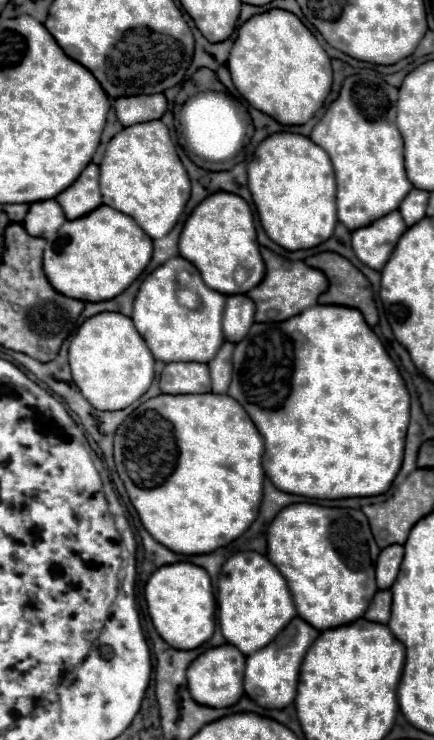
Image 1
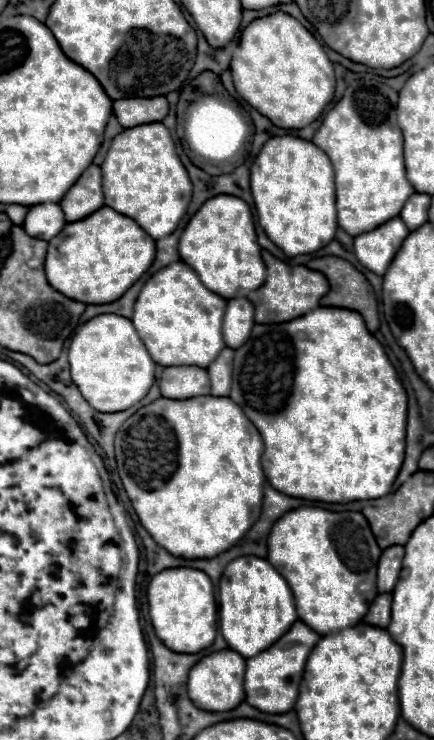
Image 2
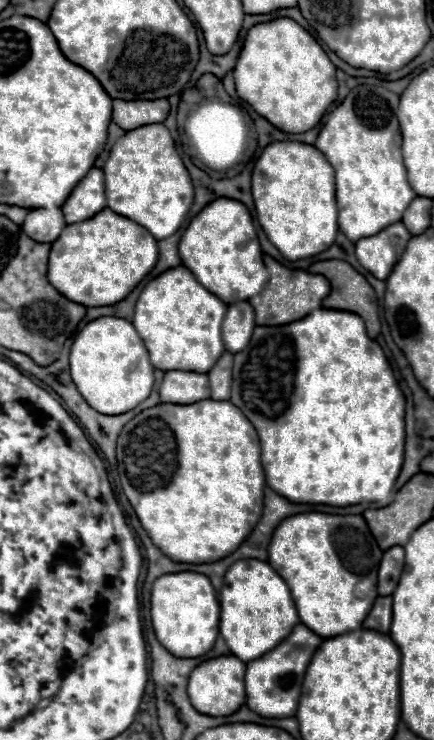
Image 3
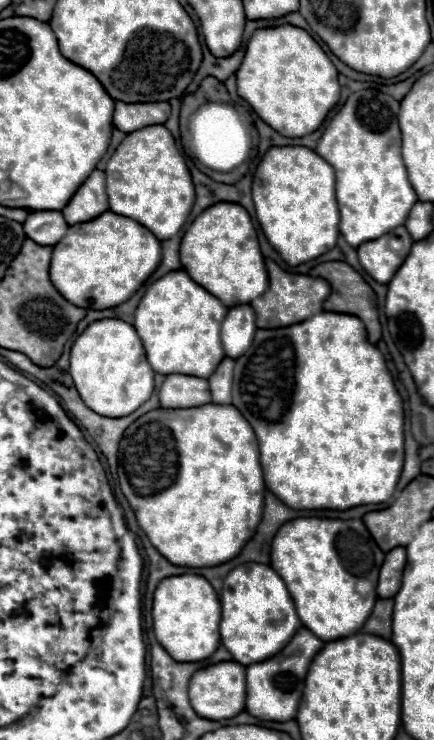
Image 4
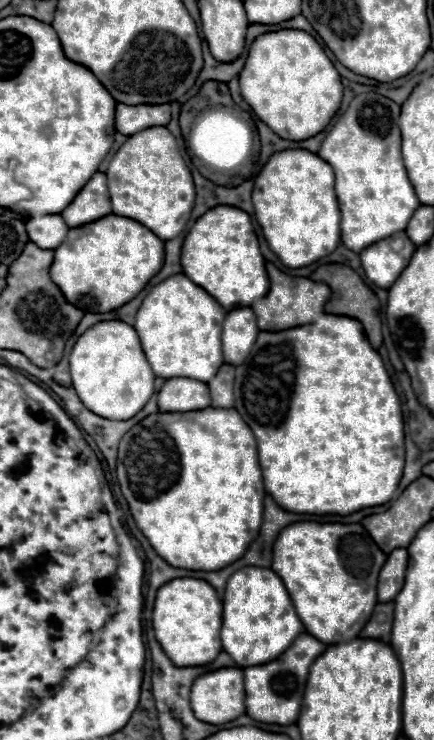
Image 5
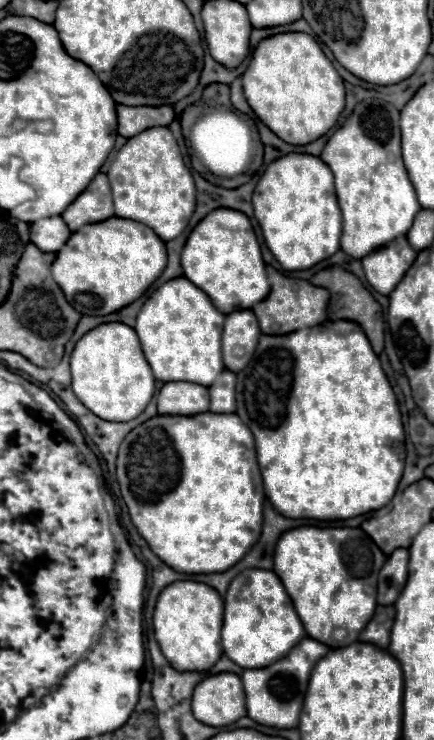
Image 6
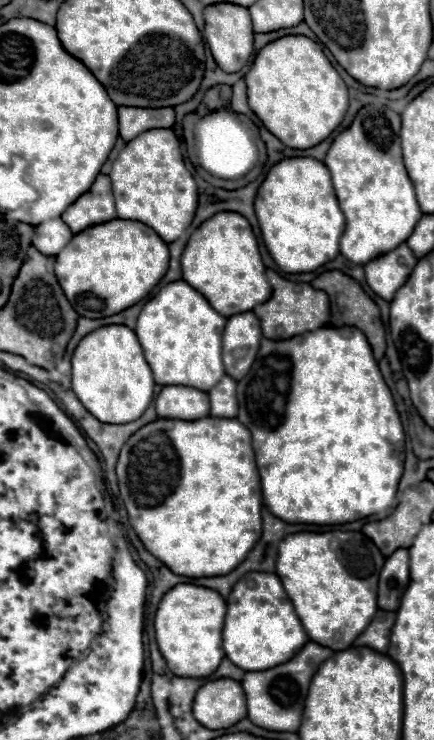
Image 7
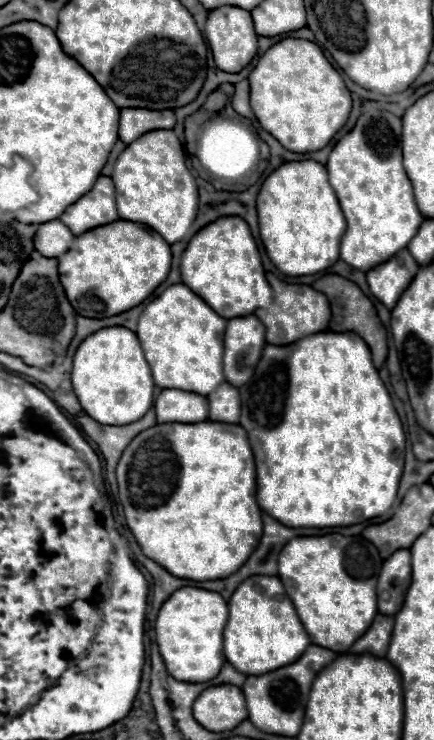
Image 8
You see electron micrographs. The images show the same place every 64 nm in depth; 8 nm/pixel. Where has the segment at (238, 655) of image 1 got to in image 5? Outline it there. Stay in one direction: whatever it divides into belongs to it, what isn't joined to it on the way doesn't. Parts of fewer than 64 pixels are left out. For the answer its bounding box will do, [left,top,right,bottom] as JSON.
[190,668,246,724]

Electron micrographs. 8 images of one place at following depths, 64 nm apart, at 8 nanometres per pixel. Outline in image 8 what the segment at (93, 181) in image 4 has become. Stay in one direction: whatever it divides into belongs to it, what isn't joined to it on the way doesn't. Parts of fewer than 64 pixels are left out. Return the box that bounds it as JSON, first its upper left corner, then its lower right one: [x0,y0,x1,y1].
[58,176,118,236]

